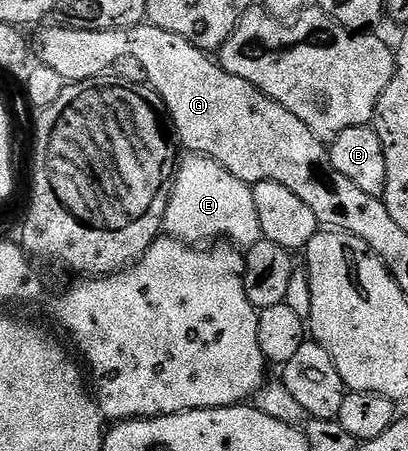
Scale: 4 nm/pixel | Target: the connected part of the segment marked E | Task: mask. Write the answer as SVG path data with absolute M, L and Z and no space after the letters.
M191 154L184 162L182 159L178 163L165 208L163 230L166 237L188 244L226 240L236 247L250 248L263 238L251 186L237 180L237 176L230 174L221 164L201 154Z

